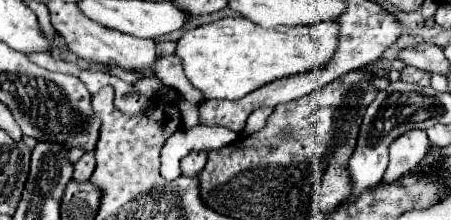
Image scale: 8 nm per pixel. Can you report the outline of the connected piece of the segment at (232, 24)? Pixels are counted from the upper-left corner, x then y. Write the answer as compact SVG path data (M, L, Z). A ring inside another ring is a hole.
M221 18L197 28L185 30L177 40L175 56L181 58L183 72L207 100L239 100L275 78L319 70L335 52L339 26L321 22L313 26L277 26L263 28L247 18Z

